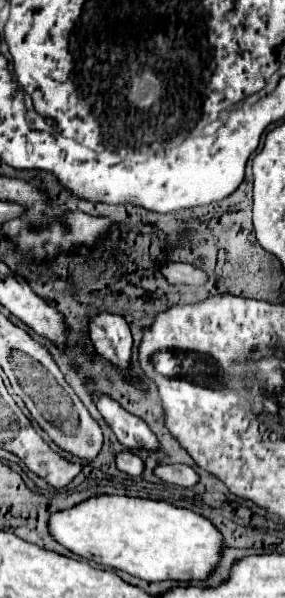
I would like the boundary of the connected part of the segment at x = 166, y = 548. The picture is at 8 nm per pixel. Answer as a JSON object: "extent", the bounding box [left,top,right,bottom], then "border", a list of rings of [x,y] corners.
{"extent":[50,496,224,582],"border":[[[98,496],[90,498],[74,508],[56,512],[50,520],[52,536],[72,550],[74,554],[92,560],[96,564],[128,572],[130,576],[142,578],[146,582],[162,582],[162,580],[176,580],[176,582],[204,582],[212,576],[216,566],[220,564],[222,550],[224,550],[224,536],[222,532],[202,514],[196,514],[186,508],[176,508],[168,502],[146,500],[146,498],[130,498],[130,496]]]}

